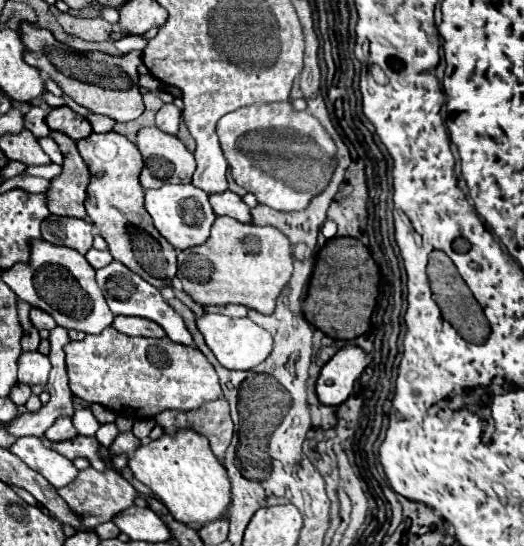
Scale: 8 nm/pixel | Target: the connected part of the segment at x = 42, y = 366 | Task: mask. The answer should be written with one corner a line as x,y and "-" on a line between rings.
22,352
18,358
18,382
20,384
46,384
50,372
48,356
40,352

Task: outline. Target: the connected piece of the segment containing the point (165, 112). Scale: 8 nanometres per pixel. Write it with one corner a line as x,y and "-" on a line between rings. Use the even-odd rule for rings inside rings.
164,104
156,112
156,126
168,134
176,134
180,126
180,108
174,104

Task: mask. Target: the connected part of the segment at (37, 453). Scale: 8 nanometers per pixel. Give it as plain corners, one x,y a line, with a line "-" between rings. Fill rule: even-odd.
18,438
16,444
10,446
10,450
32,470
40,472
54,488
64,488
78,474
76,466
68,458
64,458
52,448
42,446
42,438

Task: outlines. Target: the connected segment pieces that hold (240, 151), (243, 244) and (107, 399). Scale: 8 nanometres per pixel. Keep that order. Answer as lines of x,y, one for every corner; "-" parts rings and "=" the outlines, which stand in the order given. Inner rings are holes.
268,102
238,108
216,124
230,172
260,204
280,212
304,210
326,190
336,168
338,148
326,128
308,110
294,110
290,102
=
226,216
218,220
214,222
212,234
208,238
208,266
202,268
200,258
196,256
194,274
186,274
182,270
178,274
184,292
204,306
242,304
246,308
258,310
260,314
274,314
276,298
288,286
294,270
290,256
290,240
274,226
242,224
-
218,220
224,220
224,224
220,224
=
112,326
98,336
86,336
80,342
68,342
64,346
66,352
66,372
68,386
72,394
86,402
102,404
118,416
128,418
154,418
164,410
194,410
200,404
218,398
222,394
218,384
218,374
206,356
200,350
192,350
188,346
180,346
170,342
170,338
132,338
126,336

